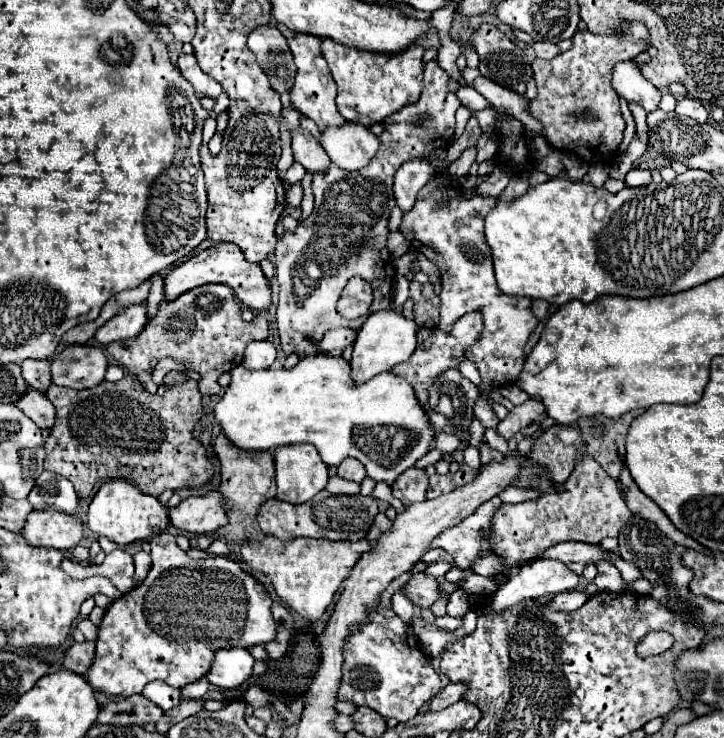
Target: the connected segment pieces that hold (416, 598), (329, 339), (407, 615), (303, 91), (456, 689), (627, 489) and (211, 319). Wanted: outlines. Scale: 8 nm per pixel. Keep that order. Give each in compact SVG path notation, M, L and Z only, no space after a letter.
M415 573L401 591L419 607L431 607L437 601L437 597L443 595L437 589L435 577L427 577L425 573Z
M349 327L331 329L331 331L327 331L327 333L321 337L321 341L317 343L317 347L319 347L323 353L341 351L341 349L345 349L345 347L353 341L353 335L355 335L355 331L349 329Z
M397 591L397 593L393 595L393 611L399 615L399 619L403 619L403 623L411 623L413 603L411 603L401 591Z
M281 23L277 25L277 29L287 37L287 45L295 57L295 63L297 63L297 75L295 75L295 85L291 89L291 101L295 105L295 109L299 113L303 113L305 117L313 119L319 129L323 127L341 127L345 123L345 119L339 115L337 111L337 105L335 105L335 95L337 95L337 85L335 81L331 79L331 71L327 67L327 61L323 59L321 55L321 39L315 37L315 35L305 35L305 33L295 33L287 27L283 27Z
M449 683L439 695L435 695L429 703L429 711L441 711L449 705L453 705L455 701L459 701L463 697L463 691L465 691L465 685L463 683Z
M623 467L621 469L621 475L619 475L619 483L621 483L621 491L623 491L623 497L625 497L625 503L627 507L631 509L633 515L639 515L647 521L653 521L669 539L673 539L677 545L683 545L683 547L689 547L689 549L695 549L695 551L707 551L705 547L701 547L697 541L689 539L687 535L683 535L679 529L673 527L673 523L669 521L669 517L635 485L635 481L631 479L629 475L629 469Z
M201 285L195 287L187 293L183 293L179 299L175 301L161 301L159 305L159 313L157 317L153 317L145 329L141 331L139 337L135 339L127 339L123 345L107 345L107 351L111 353L111 357L129 373L135 375L139 381L145 383L147 391L157 391L155 383L151 381L151 371L153 371L153 363L157 359L163 357L171 357L177 359L181 363L187 363L193 371L197 371L201 375L199 379L199 391L201 395L217 395L221 391L217 379L221 373L231 371L233 367L237 367L243 361L243 351L251 341L265 341L269 337L269 321L265 315L255 313L253 321L245 323L241 319L241 311L239 311L239 303L235 299L235 291L231 291L231 287L227 285Z

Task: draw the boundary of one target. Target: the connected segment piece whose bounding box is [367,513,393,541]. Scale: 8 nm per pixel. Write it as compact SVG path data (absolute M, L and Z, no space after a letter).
M379 513L377 517L375 517L375 521L373 521L373 525L371 525L371 531L369 531L369 541L375 541L381 533L385 533L387 529L391 529L391 521L387 519L387 515L385 513Z

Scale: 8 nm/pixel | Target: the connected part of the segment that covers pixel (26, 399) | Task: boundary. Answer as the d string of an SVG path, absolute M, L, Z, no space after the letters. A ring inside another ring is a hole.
M29 389L29 393L19 399L17 407L29 419L33 419L41 429L49 431L55 425L55 407L51 405L51 401L43 393L39 393L35 389Z

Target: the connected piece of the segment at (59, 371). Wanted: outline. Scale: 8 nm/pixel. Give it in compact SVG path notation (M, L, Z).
M69 345L51 361L53 384L71 389L97 387L105 377L107 365L99 345Z

